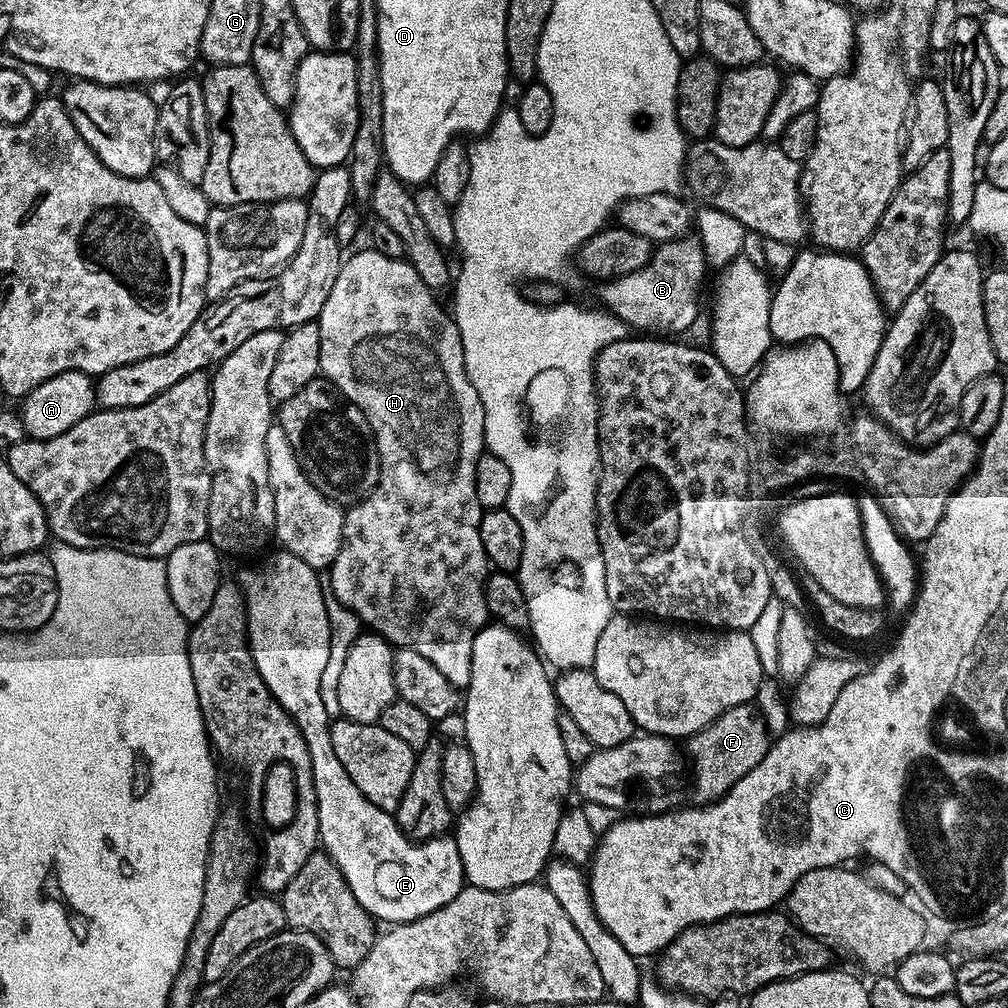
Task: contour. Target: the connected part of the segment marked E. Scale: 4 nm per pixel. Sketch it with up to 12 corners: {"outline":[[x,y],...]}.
{"outline":[[317,569],[241,574],[248,649],[306,742],[319,843],[369,916],[466,887],[455,839],[408,839],[350,782],[319,693]]}

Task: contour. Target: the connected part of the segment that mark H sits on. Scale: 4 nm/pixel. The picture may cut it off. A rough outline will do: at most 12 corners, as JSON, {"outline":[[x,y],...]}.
{"outline":[[356,252],[320,371],[376,489],[330,591],[467,689],[484,407],[407,259]]}

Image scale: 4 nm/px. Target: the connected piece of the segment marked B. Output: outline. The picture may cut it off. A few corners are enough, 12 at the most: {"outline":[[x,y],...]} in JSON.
{"outline":[[695,235],[607,281],[603,307],[629,329],[684,332],[709,268]]}

